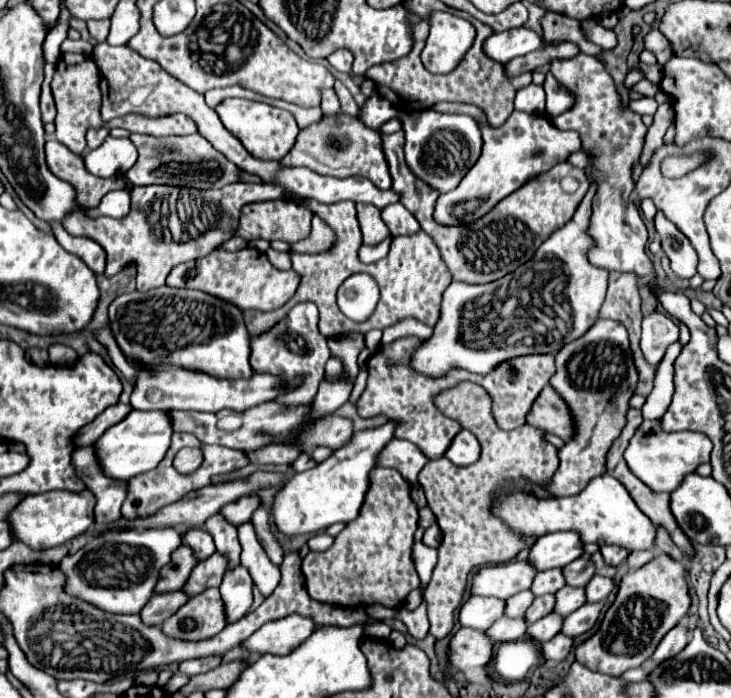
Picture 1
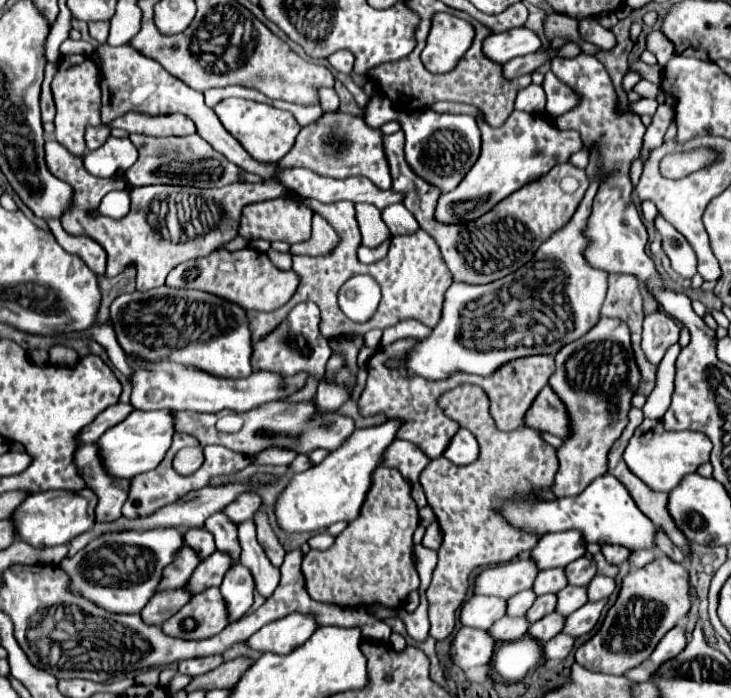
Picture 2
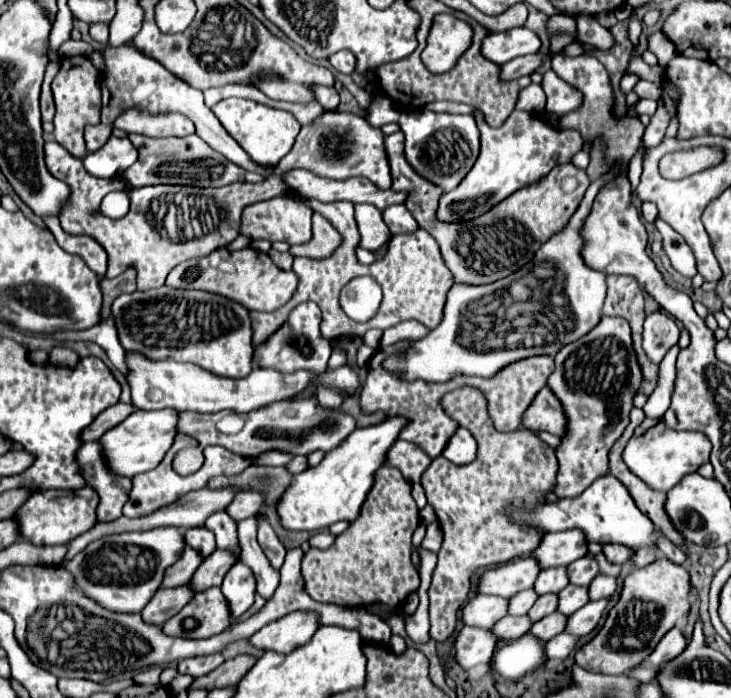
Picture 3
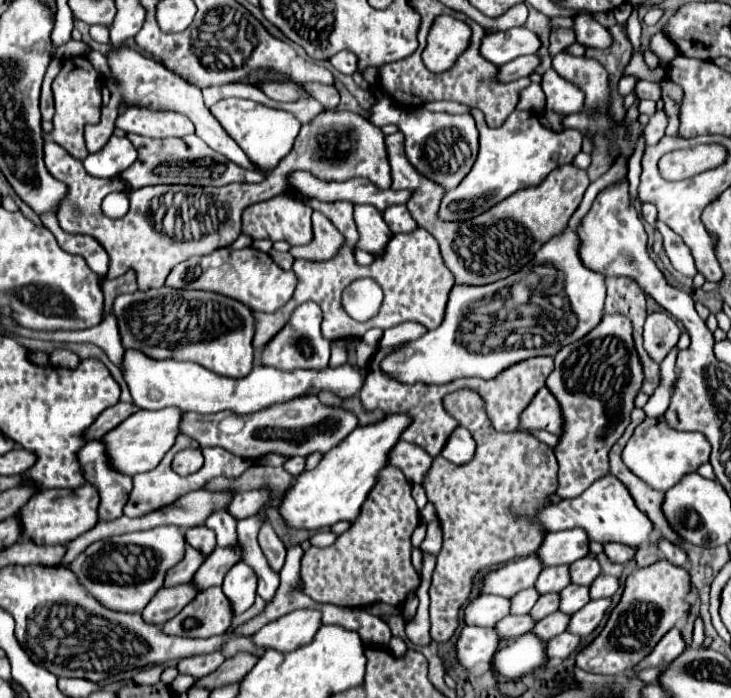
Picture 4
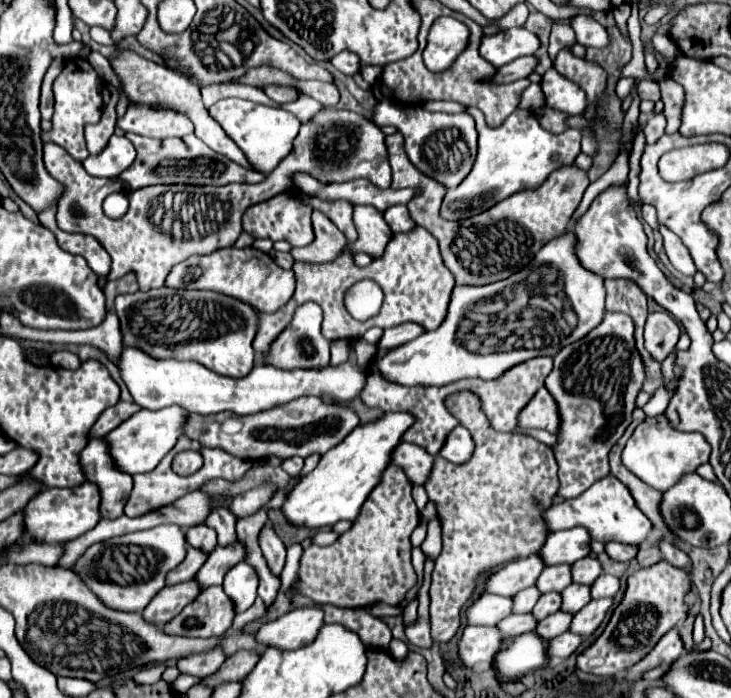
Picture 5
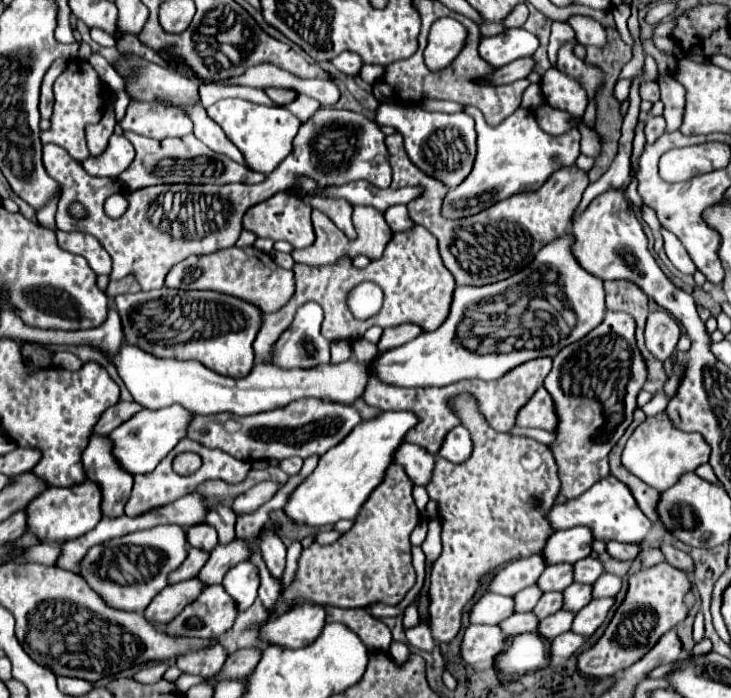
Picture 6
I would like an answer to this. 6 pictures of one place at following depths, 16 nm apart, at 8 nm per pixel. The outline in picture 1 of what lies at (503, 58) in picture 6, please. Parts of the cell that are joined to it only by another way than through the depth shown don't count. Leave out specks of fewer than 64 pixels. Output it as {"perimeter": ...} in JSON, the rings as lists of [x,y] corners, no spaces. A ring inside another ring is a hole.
{"perimeter":[[[520,26],[520,28],[512,28],[512,30],[492,34],[490,38],[486,38],[484,54],[500,64],[506,64],[508,60],[530,54],[530,52],[538,50],[540,46],[542,46],[542,38],[534,30]],[[514,52],[518,52],[518,54],[514,54]]]}

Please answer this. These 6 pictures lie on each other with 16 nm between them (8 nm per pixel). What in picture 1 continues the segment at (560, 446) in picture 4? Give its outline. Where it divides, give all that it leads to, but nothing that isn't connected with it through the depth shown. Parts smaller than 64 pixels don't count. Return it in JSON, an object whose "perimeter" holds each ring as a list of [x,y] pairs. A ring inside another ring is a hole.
{"perimeter":[[[600,318],[580,340],[574,340],[556,354],[556,372],[550,386],[568,402],[568,410],[576,420],[576,434],[560,450],[560,468],[556,470],[550,492],[554,496],[576,496],[586,484],[606,472],[606,452],[620,436],[626,424],[628,402],[638,384],[628,330],[622,322]]]}

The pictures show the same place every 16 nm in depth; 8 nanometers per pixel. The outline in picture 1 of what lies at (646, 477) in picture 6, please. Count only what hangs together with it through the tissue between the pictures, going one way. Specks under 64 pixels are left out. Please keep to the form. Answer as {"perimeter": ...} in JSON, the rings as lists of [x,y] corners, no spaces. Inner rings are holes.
{"perimeter":[[[644,420],[632,436],[624,460],[628,468],[654,492],[672,492],[680,486],[686,474],[694,472],[700,464],[710,462],[712,442],[702,432],[664,432],[660,420]]]}

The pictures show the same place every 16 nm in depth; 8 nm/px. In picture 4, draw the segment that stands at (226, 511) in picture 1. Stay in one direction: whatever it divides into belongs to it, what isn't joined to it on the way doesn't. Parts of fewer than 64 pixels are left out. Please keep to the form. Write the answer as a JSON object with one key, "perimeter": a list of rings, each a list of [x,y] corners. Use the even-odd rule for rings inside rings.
{"perimeter":[[[256,488],[256,490],[248,490],[242,494],[236,494],[228,506],[228,510],[232,510],[232,516],[236,516],[236,520],[244,518],[244,516],[252,516],[252,512],[258,512],[270,498],[270,488]]]}

